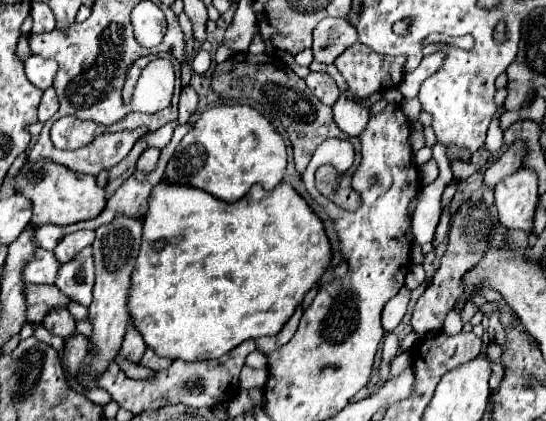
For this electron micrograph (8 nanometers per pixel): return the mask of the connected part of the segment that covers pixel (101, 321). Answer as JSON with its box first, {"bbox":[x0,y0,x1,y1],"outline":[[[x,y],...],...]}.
{"bbox":[89,216,143,376],"outline":[[[117,216],[111,224],[97,228],[97,238],[91,246],[95,258],[95,288],[93,302],[89,306],[89,320],[93,324],[93,336],[89,340],[89,346],[97,350],[91,366],[91,376],[103,372],[121,348],[121,340],[131,320],[131,314],[127,310],[127,298],[131,290],[131,274],[135,270],[135,260],[141,248],[141,236],[143,222],[127,216]]]}

